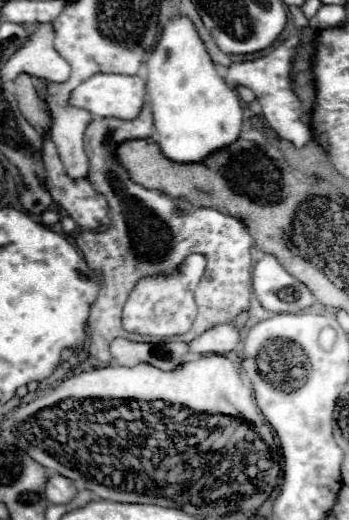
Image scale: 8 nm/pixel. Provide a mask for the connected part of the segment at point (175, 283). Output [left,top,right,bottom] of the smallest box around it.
[122,254,206,336]

